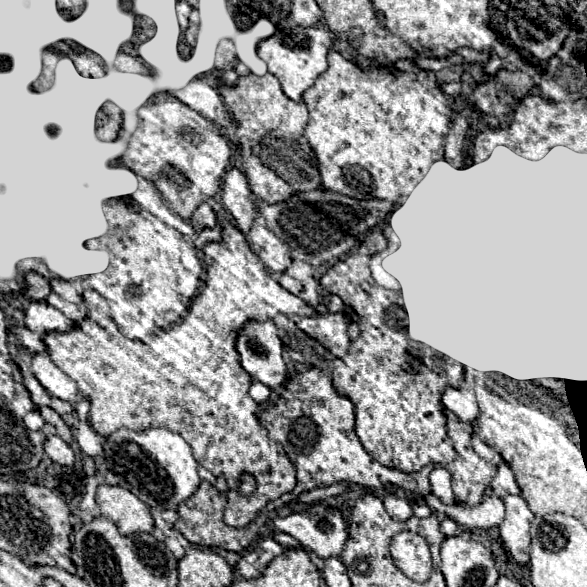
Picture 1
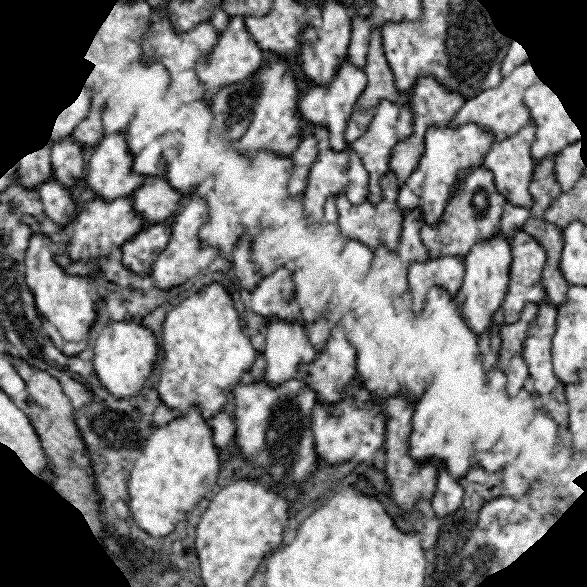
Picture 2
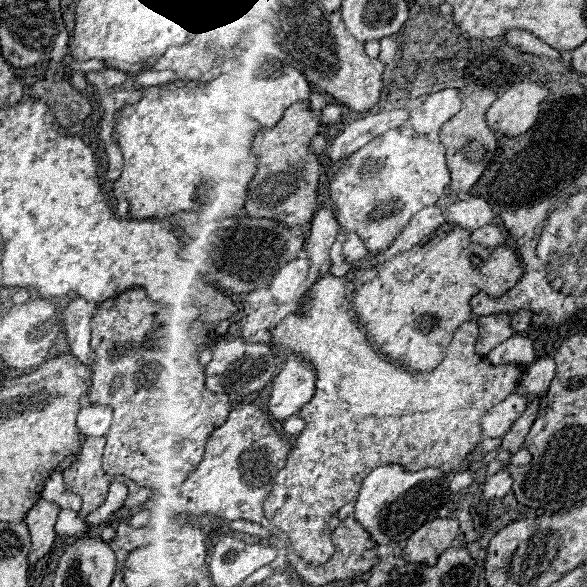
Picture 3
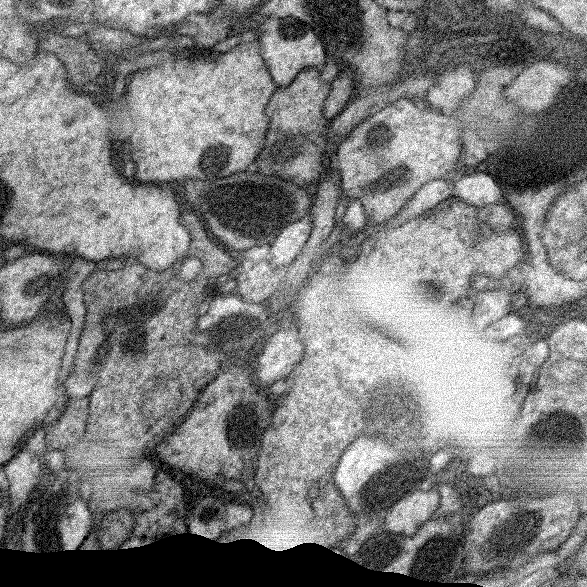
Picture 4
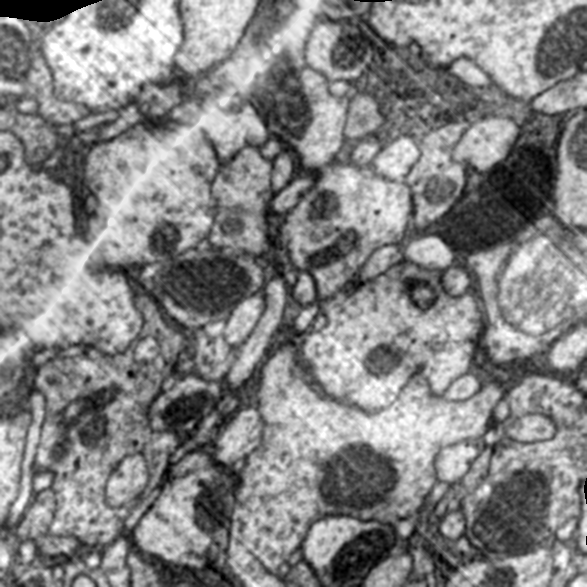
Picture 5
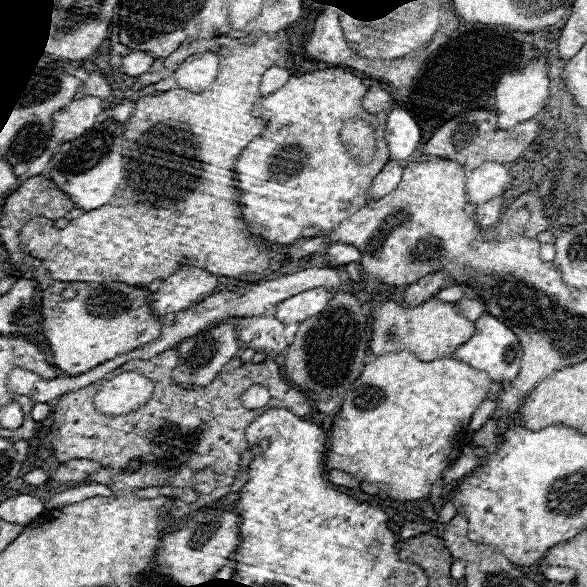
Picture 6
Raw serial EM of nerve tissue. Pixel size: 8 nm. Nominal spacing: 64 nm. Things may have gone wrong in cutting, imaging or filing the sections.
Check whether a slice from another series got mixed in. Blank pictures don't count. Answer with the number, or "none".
2

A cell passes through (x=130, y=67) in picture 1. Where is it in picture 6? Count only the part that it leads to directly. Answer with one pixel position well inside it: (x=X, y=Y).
(x=489, y=179)

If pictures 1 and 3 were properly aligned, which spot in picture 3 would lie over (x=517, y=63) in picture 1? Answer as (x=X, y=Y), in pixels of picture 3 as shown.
(x=49, y=71)

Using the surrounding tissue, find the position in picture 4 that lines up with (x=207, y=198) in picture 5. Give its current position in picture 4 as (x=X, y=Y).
(x=261, y=121)

